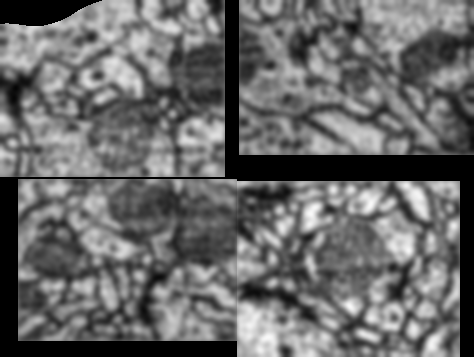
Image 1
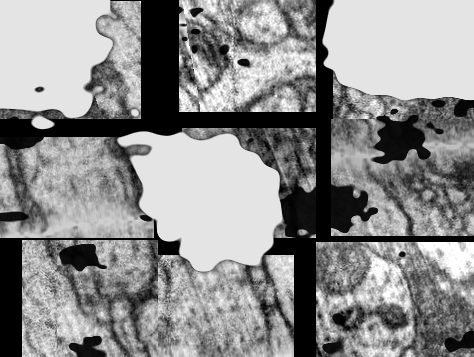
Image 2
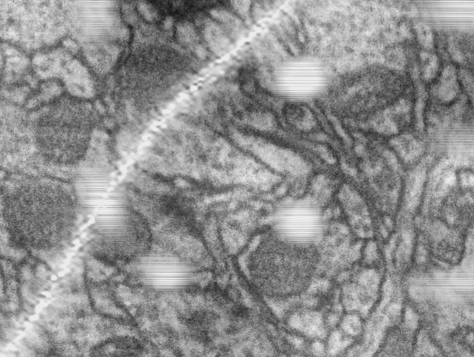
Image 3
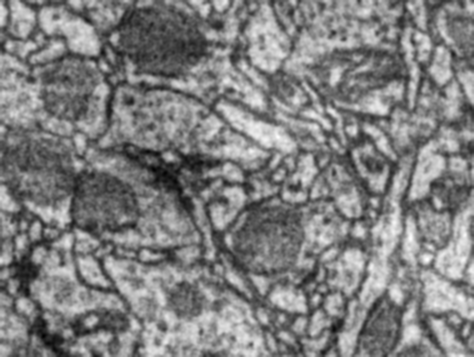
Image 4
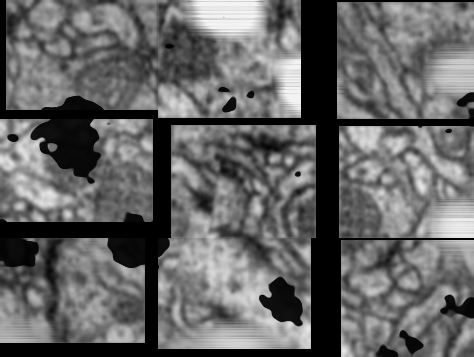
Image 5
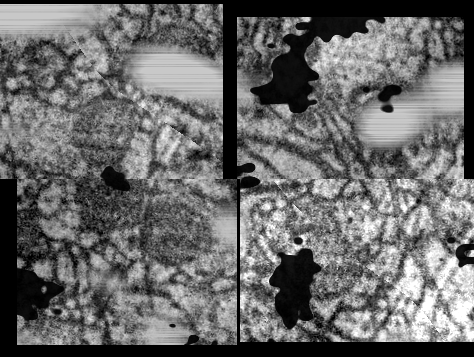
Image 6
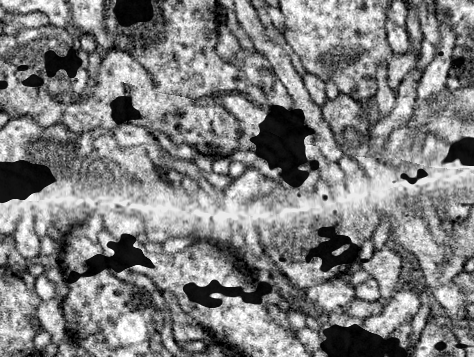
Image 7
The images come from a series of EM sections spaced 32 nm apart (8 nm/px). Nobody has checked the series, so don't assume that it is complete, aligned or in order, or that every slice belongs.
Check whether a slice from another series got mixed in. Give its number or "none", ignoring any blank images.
2

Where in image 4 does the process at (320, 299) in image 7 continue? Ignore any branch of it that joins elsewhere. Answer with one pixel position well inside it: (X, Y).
(285, 297)

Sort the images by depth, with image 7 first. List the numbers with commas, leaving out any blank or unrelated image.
7, 5, 1, 6, 3, 4

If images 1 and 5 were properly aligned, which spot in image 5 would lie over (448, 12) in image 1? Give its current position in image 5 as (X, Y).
(463, 15)

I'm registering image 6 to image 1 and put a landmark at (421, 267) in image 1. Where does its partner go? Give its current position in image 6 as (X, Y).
(375, 256)

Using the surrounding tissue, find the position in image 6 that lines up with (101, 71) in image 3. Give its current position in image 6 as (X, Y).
(119, 48)

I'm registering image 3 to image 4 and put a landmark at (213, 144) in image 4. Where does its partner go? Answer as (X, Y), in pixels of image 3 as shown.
(223, 168)

